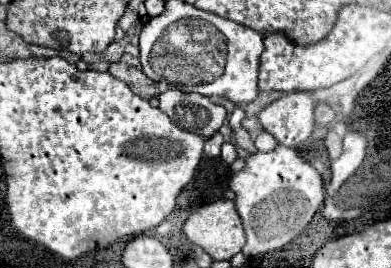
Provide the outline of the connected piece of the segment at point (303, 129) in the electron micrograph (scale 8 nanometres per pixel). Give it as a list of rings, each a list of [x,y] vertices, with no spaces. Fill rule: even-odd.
[[[313,91],[287,93],[259,113],[259,123],[277,143],[297,151],[315,129],[315,107],[319,103]]]

